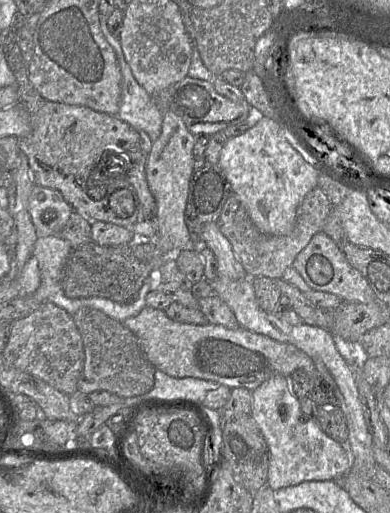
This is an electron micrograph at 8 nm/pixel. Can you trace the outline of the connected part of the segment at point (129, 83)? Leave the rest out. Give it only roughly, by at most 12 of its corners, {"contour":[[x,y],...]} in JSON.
{"contour":[[104,16],[100,27],[122,74],[116,116],[154,142],[164,112],[135,79],[121,43]]}

